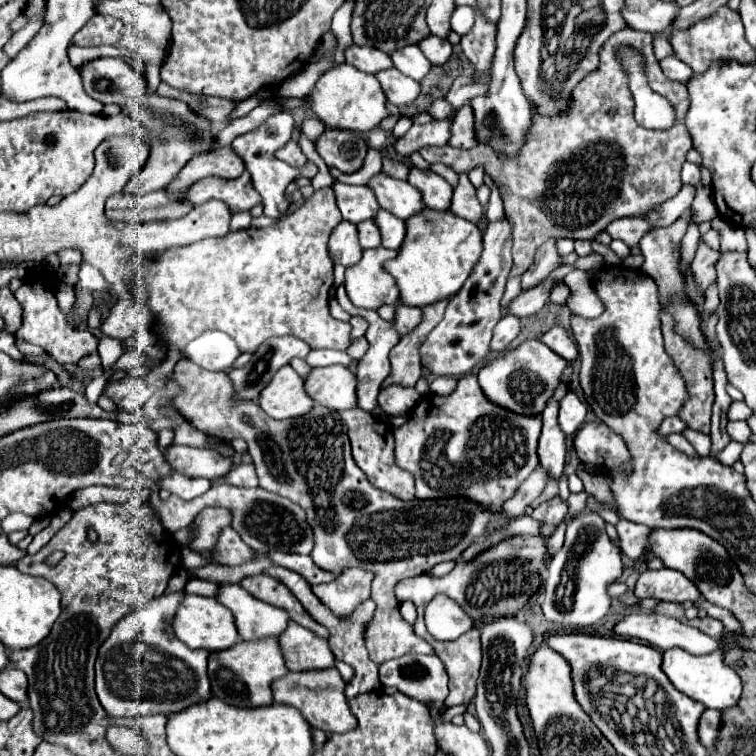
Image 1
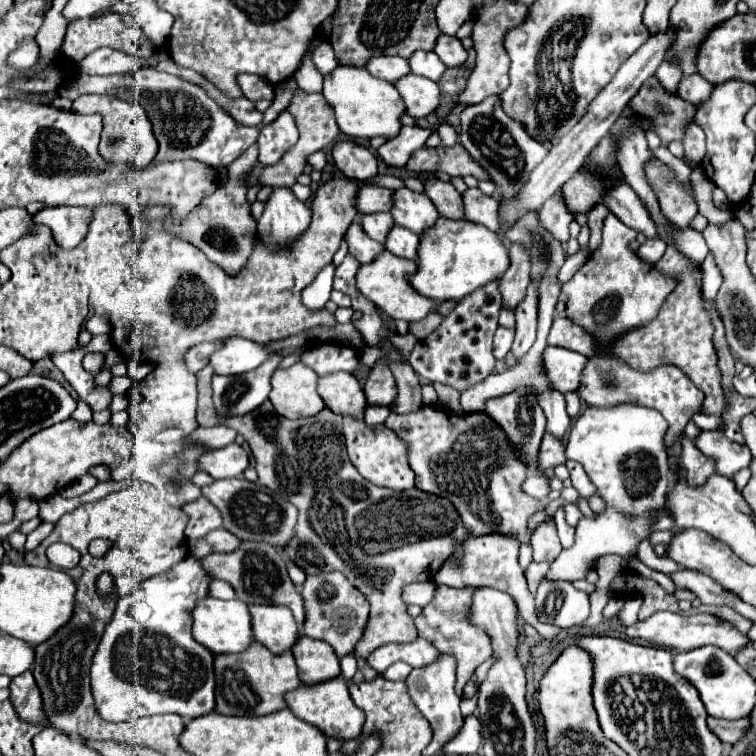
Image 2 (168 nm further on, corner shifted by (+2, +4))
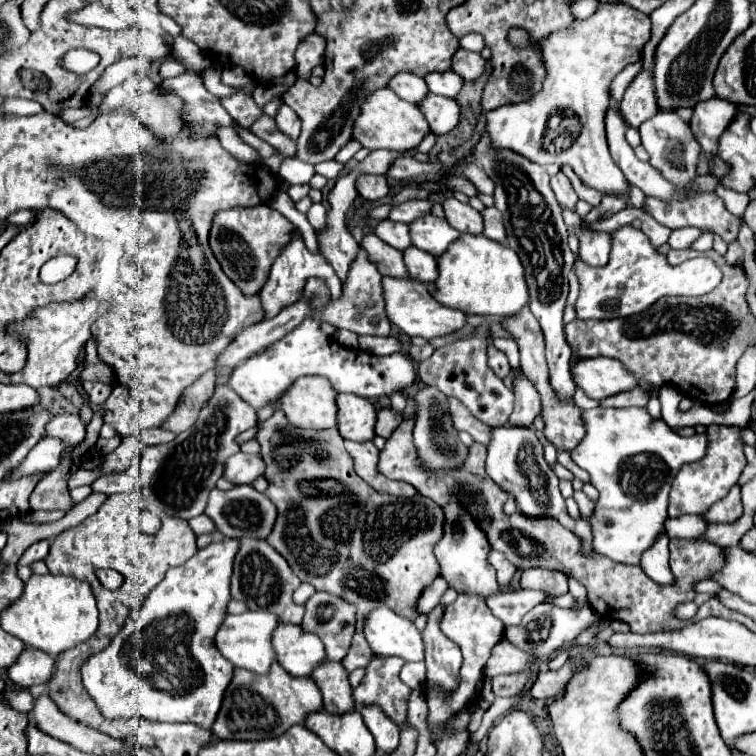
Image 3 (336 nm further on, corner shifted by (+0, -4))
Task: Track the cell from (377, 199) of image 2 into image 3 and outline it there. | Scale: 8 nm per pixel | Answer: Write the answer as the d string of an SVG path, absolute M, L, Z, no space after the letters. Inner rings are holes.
M413 199L413 201L407 201L407 203L391 209L389 219L391 221L401 221L401 223L413 223L413 219L429 215L431 213L431 205L433 205L431 199L427 199L427 201Z

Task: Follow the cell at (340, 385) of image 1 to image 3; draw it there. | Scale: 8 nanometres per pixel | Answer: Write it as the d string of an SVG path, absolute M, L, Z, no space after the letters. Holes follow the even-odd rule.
M341 393L337 395L337 407L337 427L345 439L363 443L375 437L377 409L369 399Z

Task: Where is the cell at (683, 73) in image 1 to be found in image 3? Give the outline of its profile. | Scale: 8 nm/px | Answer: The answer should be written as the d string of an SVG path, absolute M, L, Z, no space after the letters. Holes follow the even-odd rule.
M709 99L695 105L695 113L691 119L691 129L695 139L701 143L703 153L713 159L717 155L717 145L721 133L729 127L739 107L725 99Z

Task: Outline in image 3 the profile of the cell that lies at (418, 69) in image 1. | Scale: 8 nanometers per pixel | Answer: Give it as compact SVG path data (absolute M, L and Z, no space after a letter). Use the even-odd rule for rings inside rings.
M445 71L445 73L429 73L425 75L425 81L429 85L429 91L435 95L451 97L455 99L463 87L463 79L455 71Z

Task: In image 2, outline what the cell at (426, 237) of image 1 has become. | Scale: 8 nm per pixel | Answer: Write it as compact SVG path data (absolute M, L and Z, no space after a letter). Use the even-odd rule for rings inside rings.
M439 217L439 225L435 225L435 229L429 229L427 233L423 233L419 249L417 249L417 271L407 275L407 283L423 297L433 299L433 301L459 301L463 295L471 293L473 289L485 285L489 279L499 279L505 269L509 267L509 249L507 245L501 241L499 235L495 235L493 231L485 229L479 223L467 221L467 219L445 219Z

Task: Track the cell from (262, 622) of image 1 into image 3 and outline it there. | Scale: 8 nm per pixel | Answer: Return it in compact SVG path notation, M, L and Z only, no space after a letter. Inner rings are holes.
M281 623L275 633L273 633L273 647L277 651L277 661L279 665L293 677L309 677L317 665L325 663L325 647L321 645L319 637L315 633L305 633L301 627L297 625L287 625Z

